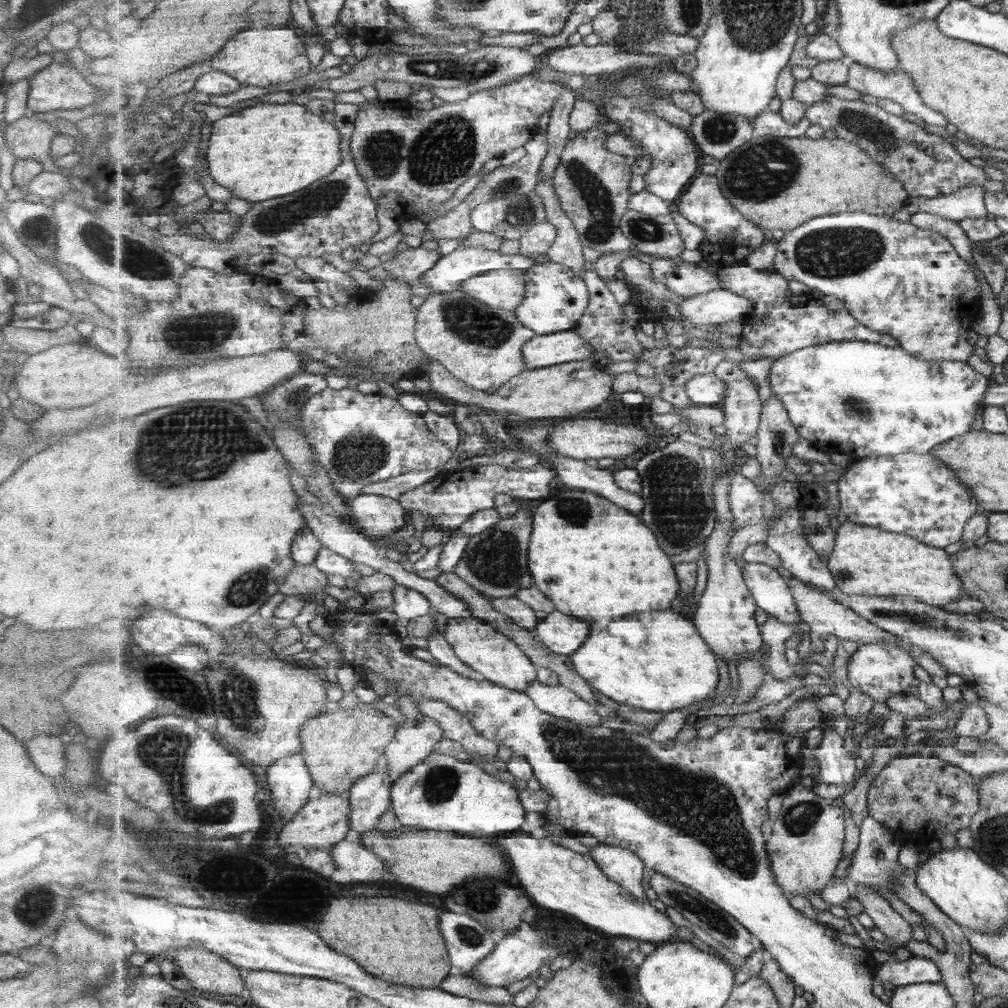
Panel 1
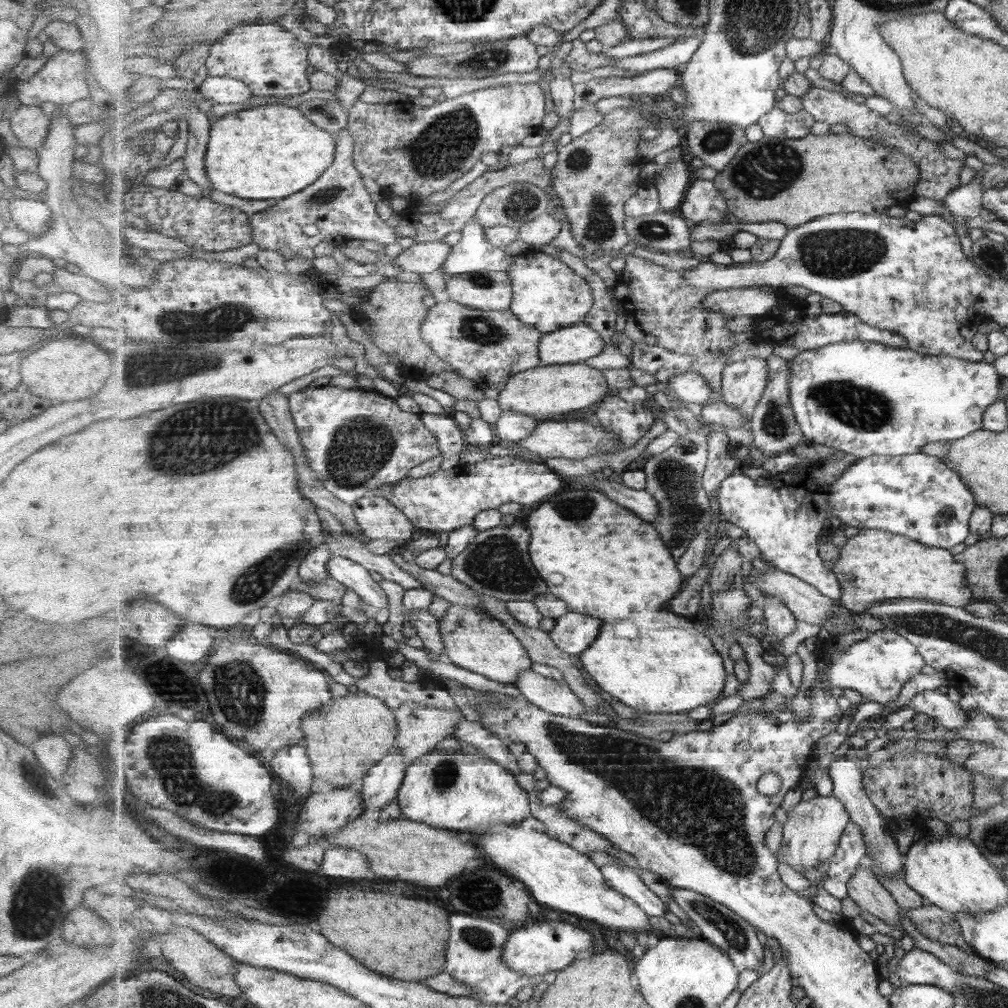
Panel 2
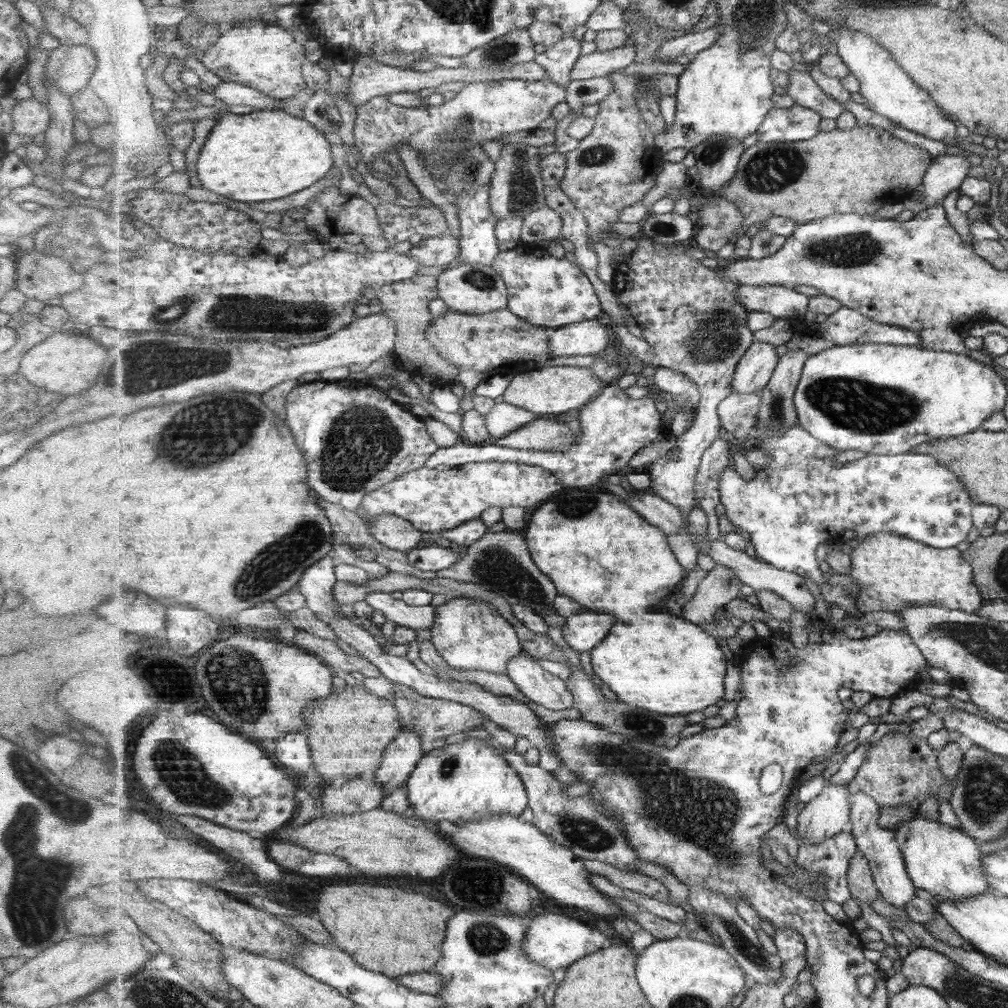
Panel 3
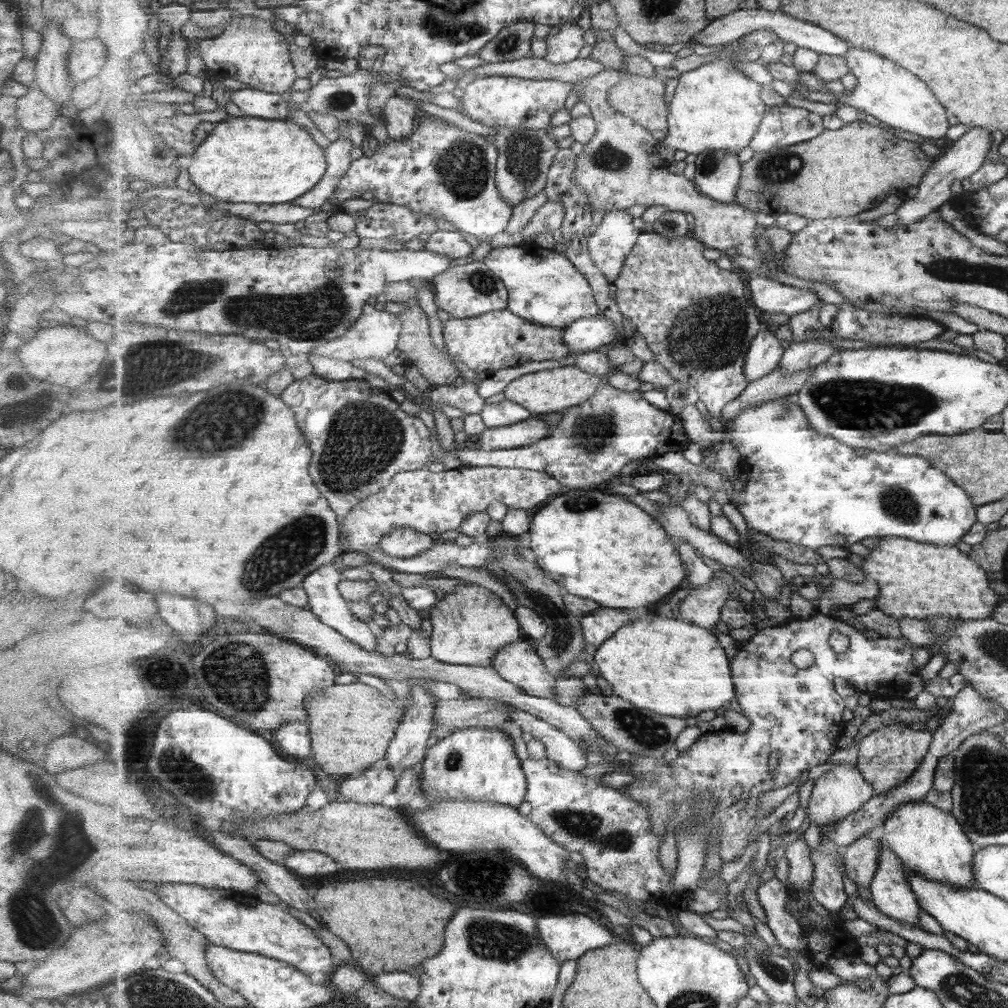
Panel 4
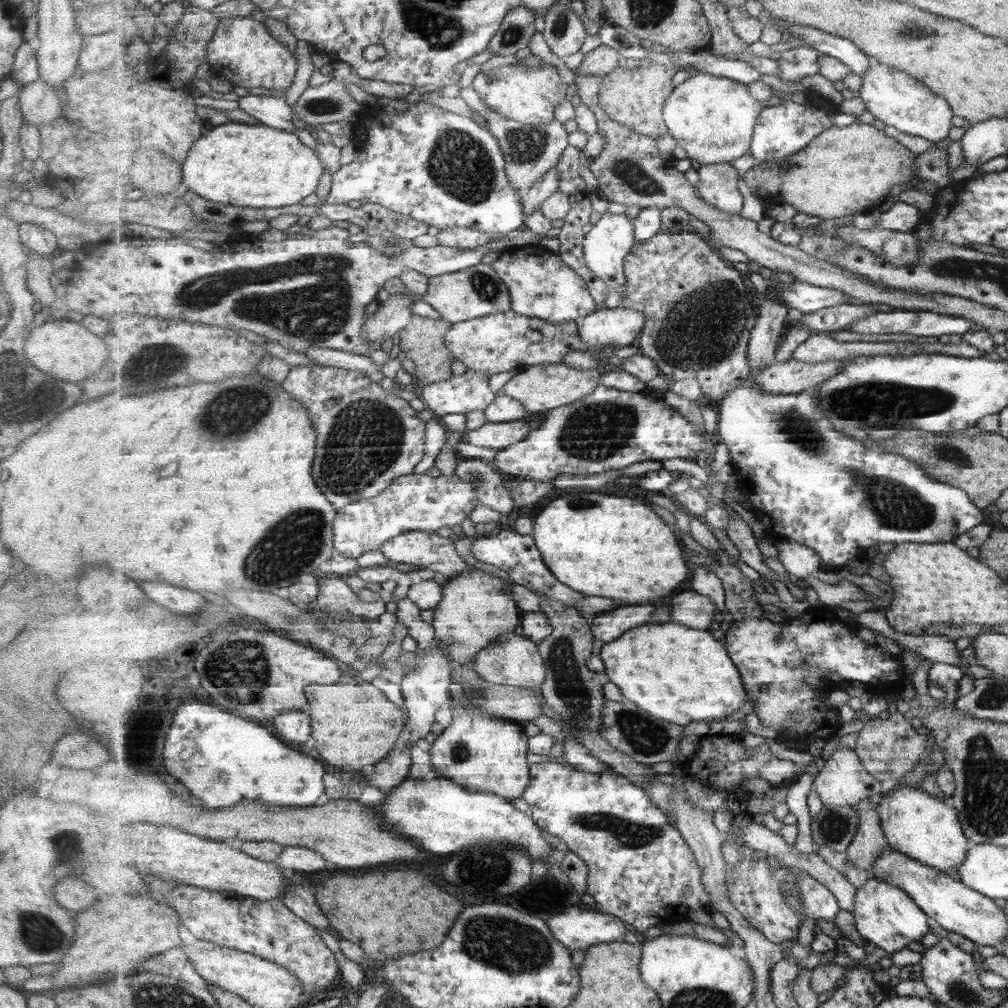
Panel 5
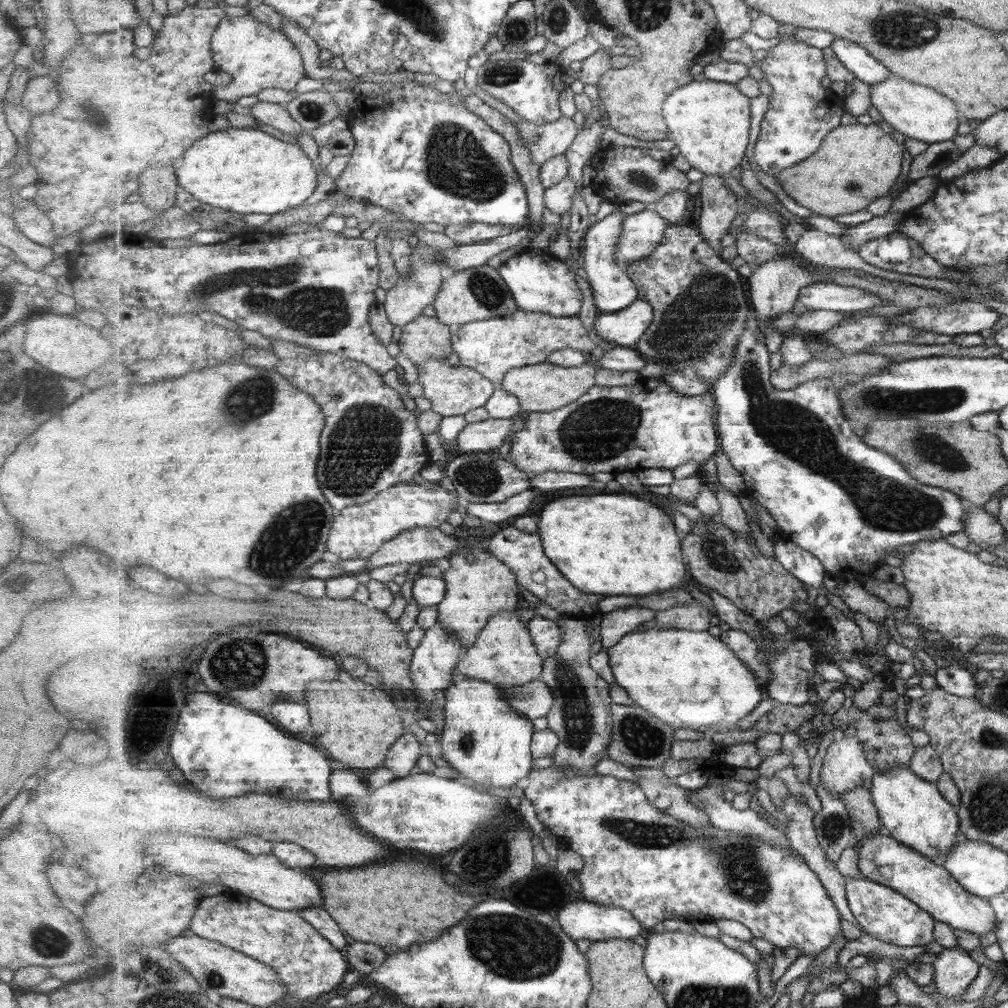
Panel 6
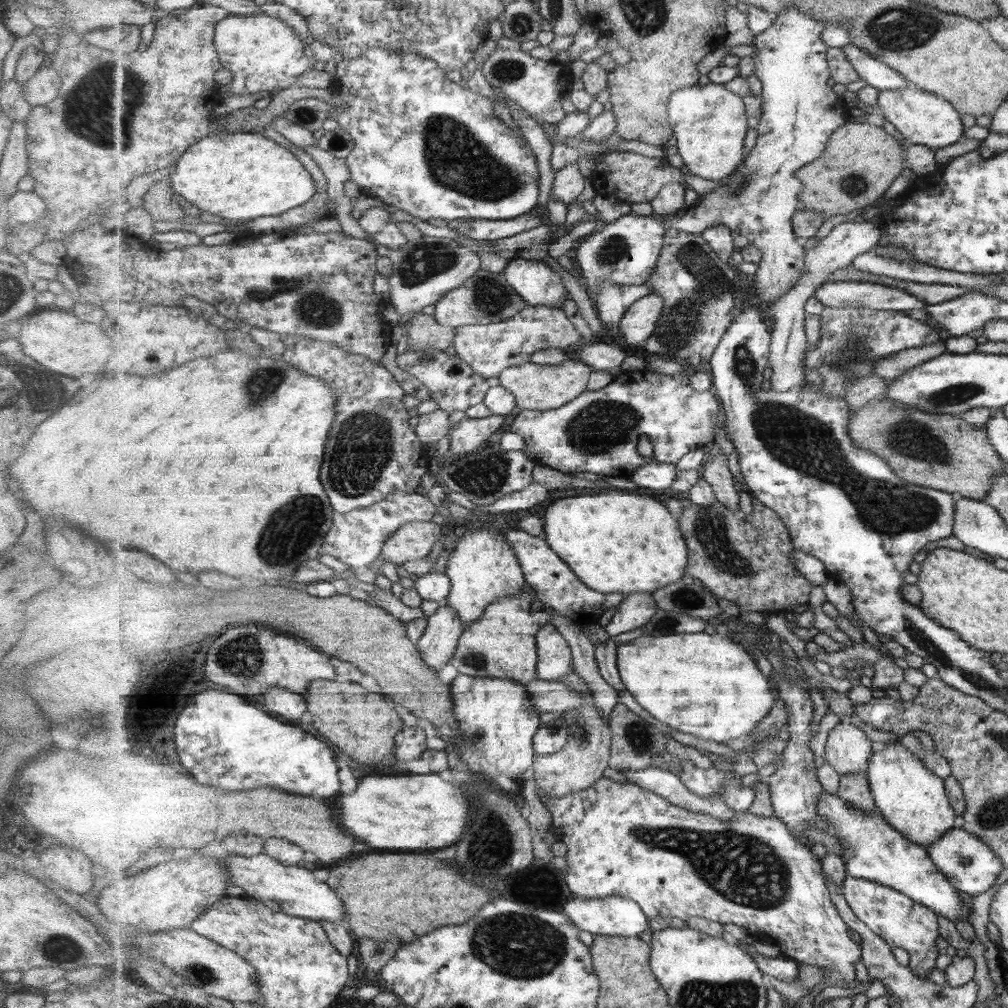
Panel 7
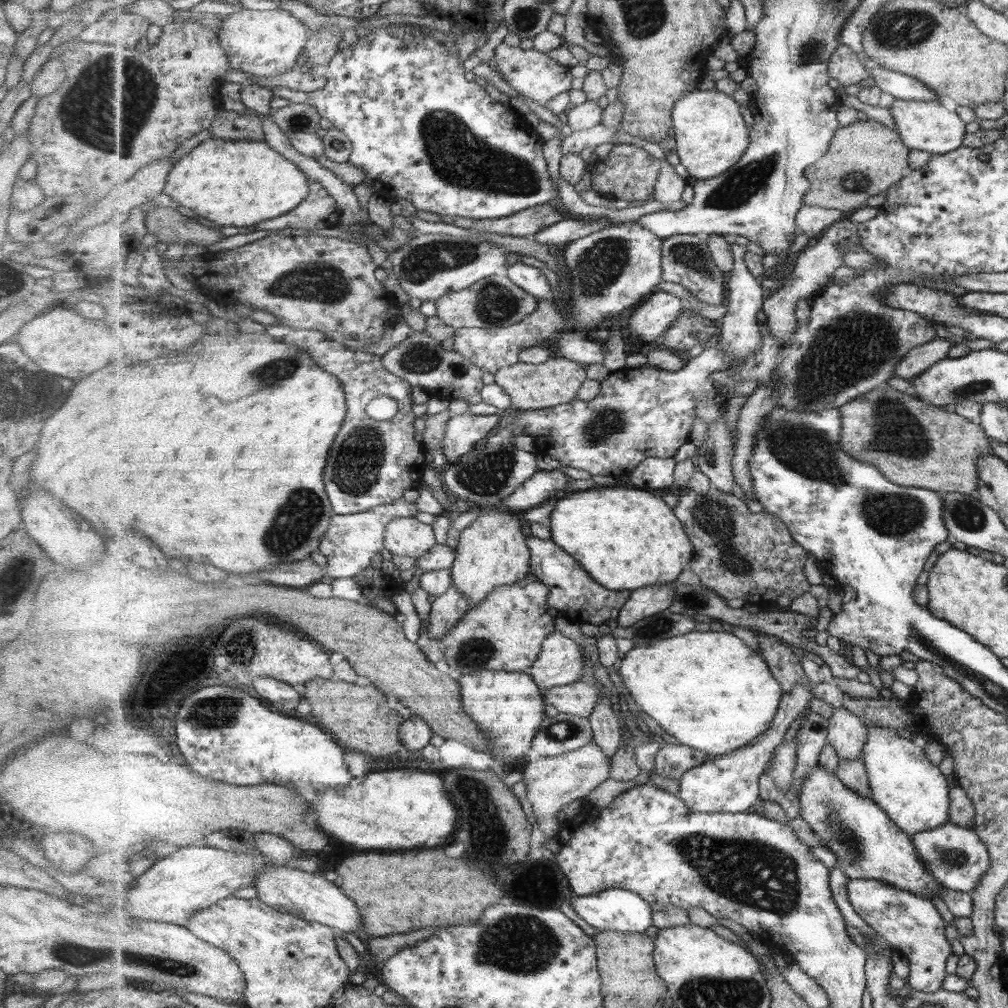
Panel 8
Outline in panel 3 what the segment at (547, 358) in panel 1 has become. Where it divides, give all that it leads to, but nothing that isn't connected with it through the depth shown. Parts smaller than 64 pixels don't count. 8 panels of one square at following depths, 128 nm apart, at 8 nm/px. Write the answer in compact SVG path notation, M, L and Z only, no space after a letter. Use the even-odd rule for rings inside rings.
M599 319L584 320L551 331L550 356L551 359L559 356L595 356L605 351L612 342L614 331L607 329Z

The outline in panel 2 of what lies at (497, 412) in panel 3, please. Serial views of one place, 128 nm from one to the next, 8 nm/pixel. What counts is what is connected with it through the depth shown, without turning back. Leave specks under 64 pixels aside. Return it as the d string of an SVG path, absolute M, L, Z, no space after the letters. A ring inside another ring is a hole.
M502 411L494 426L498 441L514 444L531 436L538 426L538 420L527 414Z

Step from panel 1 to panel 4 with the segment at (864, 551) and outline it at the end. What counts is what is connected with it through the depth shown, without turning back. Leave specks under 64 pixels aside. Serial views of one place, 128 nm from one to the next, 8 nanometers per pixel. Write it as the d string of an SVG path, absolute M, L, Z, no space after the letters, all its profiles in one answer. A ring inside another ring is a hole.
M902 537L880 538L861 568L879 582L875 608L898 621L951 616L955 620L985 620L993 616L1005 597L991 587L990 575L982 564L955 545L925 544Z

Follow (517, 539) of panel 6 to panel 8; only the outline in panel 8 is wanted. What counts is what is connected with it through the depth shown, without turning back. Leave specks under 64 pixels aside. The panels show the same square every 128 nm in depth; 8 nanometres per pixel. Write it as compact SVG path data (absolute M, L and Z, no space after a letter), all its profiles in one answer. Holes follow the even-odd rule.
M529 536L527 544L531 549L531 575L547 584L551 589L547 603L555 608L569 621L575 624L600 625L616 620L633 591L609 590L589 576L587 569L579 564L573 555L570 555L553 540L542 540Z

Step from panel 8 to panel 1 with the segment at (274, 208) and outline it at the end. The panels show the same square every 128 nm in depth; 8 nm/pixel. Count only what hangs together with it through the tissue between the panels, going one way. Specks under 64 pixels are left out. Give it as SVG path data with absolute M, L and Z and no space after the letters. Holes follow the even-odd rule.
M257 103L212 124L207 147L210 175L233 195L254 204L299 192L343 162L338 126L299 103Z

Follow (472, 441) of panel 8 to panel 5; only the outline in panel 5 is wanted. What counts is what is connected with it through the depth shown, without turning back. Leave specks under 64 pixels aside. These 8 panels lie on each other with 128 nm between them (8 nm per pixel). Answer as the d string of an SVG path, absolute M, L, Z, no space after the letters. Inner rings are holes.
M524 420L513 422L491 423L475 431L468 431L462 438L479 448L493 448L503 451L515 443L521 443L533 432L531 426Z

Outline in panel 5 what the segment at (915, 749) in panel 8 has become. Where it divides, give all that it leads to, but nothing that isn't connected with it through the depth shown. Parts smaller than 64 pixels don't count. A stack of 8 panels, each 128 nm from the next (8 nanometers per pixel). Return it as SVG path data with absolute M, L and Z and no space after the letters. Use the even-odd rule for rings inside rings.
M896 785L891 791L884 790L873 795L871 800L878 804L877 810L882 817L888 846L956 878L958 869L967 859L972 842L963 830L953 804L927 793L921 787L909 785Z

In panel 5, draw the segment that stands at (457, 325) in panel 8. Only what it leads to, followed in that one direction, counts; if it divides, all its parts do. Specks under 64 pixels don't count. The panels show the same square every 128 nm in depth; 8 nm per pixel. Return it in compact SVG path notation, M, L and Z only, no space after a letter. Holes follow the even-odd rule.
M479 263L461 272L431 277L428 284L429 289L421 299L438 311L443 319L454 324L512 309L510 288L491 264Z

